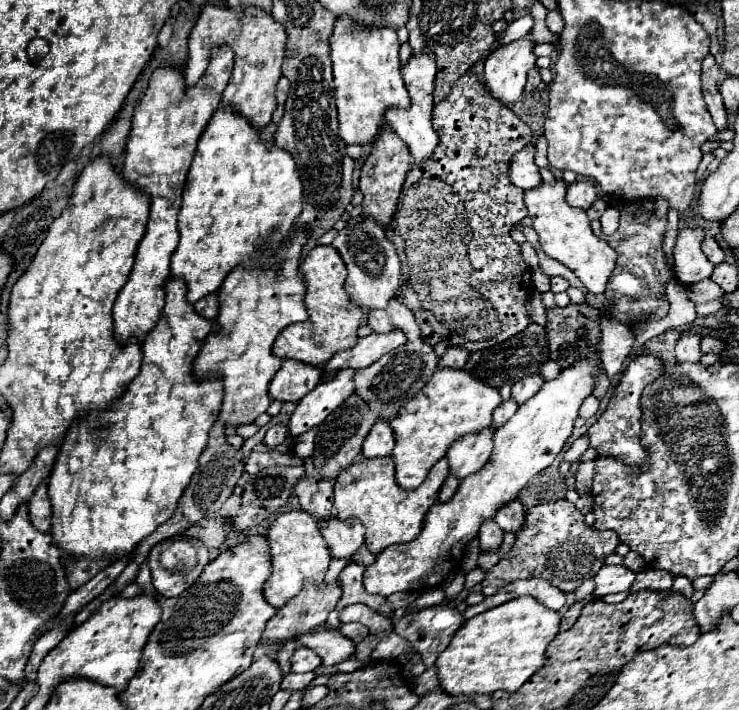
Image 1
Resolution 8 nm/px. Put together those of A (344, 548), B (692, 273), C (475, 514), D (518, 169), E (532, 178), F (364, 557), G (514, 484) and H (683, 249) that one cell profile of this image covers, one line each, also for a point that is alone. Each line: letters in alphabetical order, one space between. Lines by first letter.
A
B H
C G
D E
F

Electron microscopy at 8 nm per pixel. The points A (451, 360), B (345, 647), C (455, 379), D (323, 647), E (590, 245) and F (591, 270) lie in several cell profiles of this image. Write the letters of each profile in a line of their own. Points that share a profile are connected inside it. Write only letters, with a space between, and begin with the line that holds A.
A
B D
C
E F

